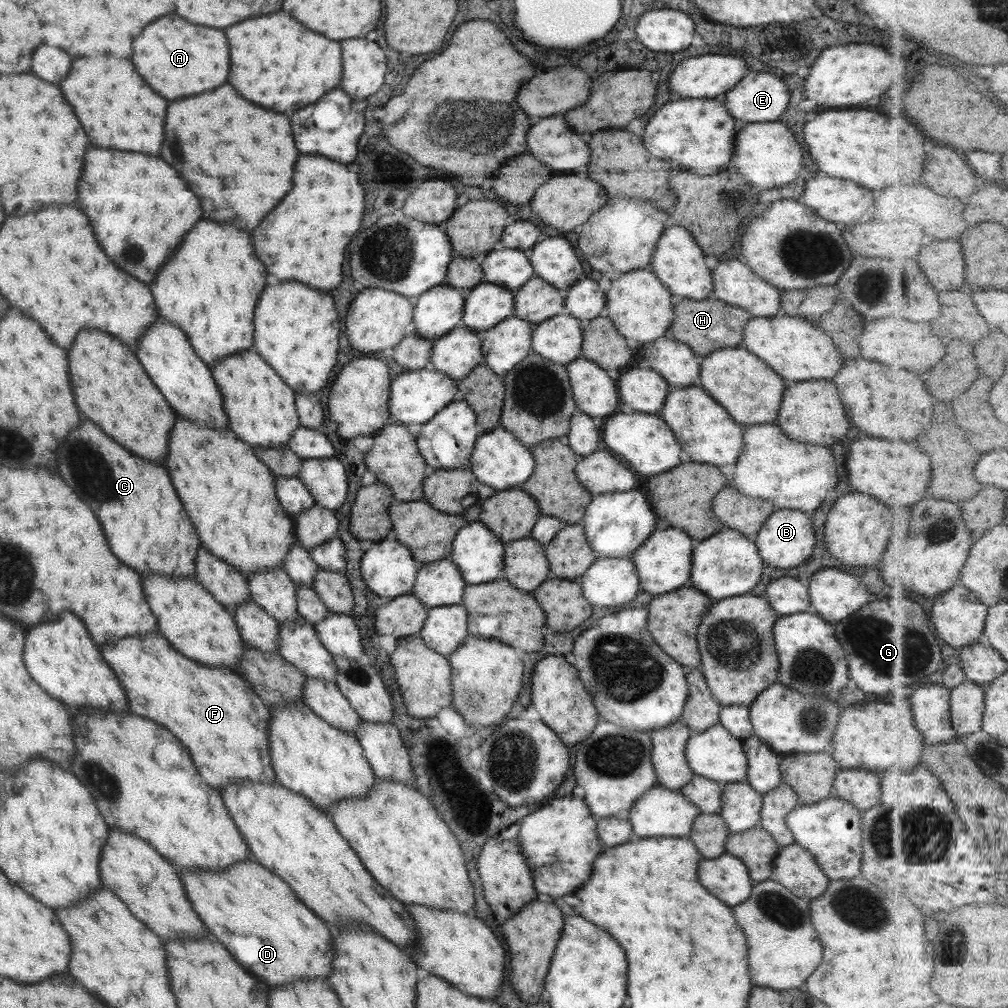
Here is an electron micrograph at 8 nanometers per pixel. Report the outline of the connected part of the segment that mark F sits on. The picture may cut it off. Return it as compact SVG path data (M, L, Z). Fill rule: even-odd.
M151 632L139 638L121 638L101 646L102 659L117 676L129 710L137 716L147 716L159 726L167 728L189 752L199 776L205 784L221 790L227 782L245 779L254 783L277 782L269 760L267 723L269 708L251 690L249 684L237 672L223 667L200 665L177 654L169 648L169 642L159 634Z

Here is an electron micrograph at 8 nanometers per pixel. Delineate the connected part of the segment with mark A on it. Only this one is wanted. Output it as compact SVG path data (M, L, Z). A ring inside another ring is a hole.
M175 14L159 16L133 40L131 62L137 74L165 100L193 96L225 84L229 72L227 40L221 30L189 24Z

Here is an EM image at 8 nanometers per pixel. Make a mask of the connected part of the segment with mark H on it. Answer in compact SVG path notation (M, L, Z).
M717 298L701 300L681 300L673 306L673 322L669 332L681 344L687 344L697 356L707 356L710 352L720 348L739 347L743 338L744 324L751 318L742 308L725 304Z

